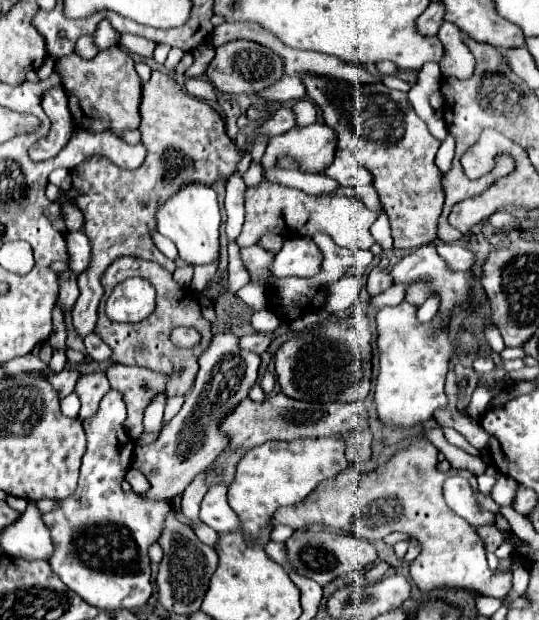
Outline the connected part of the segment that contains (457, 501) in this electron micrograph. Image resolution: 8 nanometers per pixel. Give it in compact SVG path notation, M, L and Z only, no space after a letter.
M461 476L447 478L443 485L443 494L449 508L474 527L493 522L491 512L480 508L468 481Z

